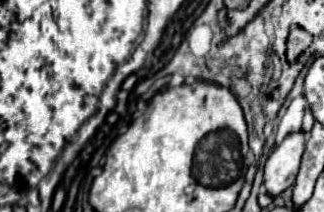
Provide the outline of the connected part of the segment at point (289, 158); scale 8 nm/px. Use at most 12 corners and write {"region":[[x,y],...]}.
{"region":[[289,133],[265,161],[265,187],[281,195],[293,185],[307,133]]}

